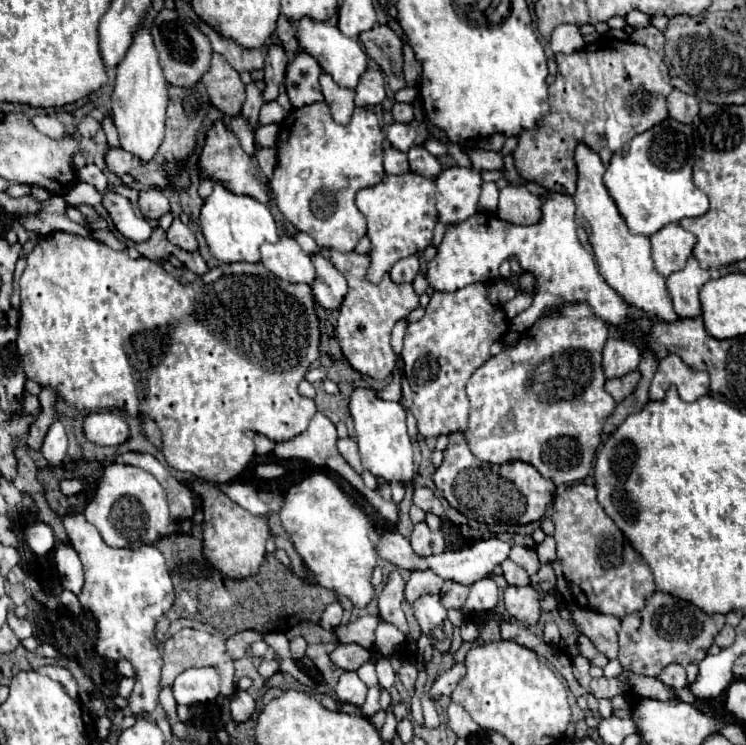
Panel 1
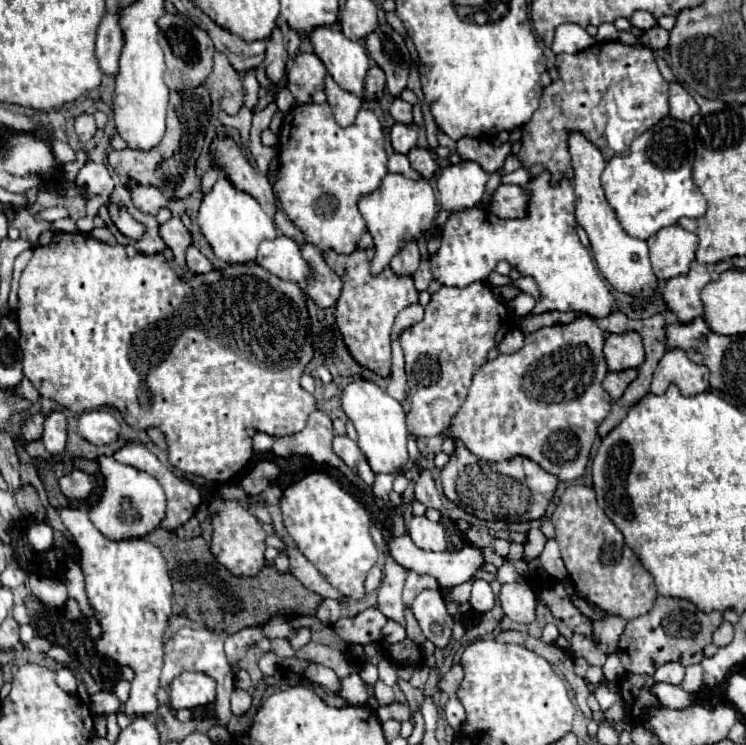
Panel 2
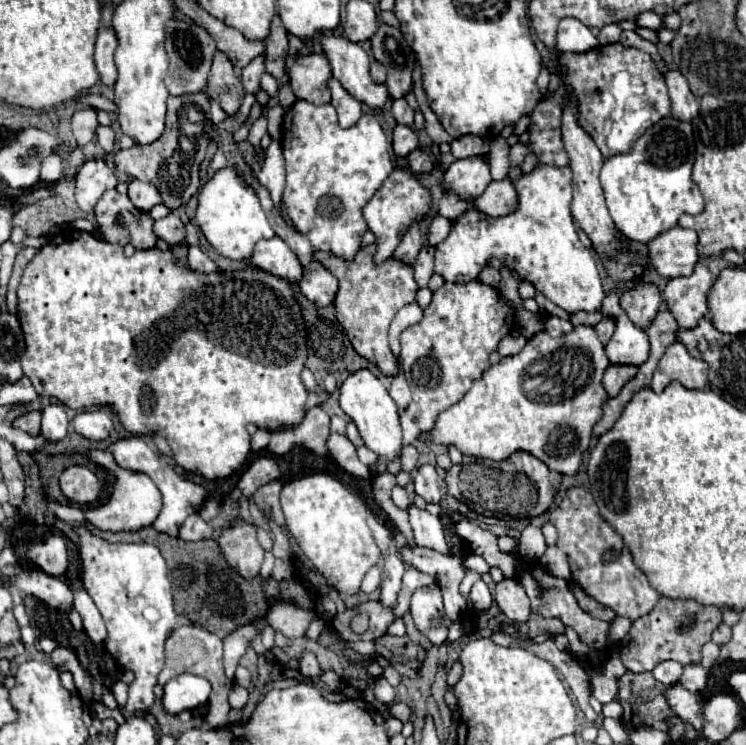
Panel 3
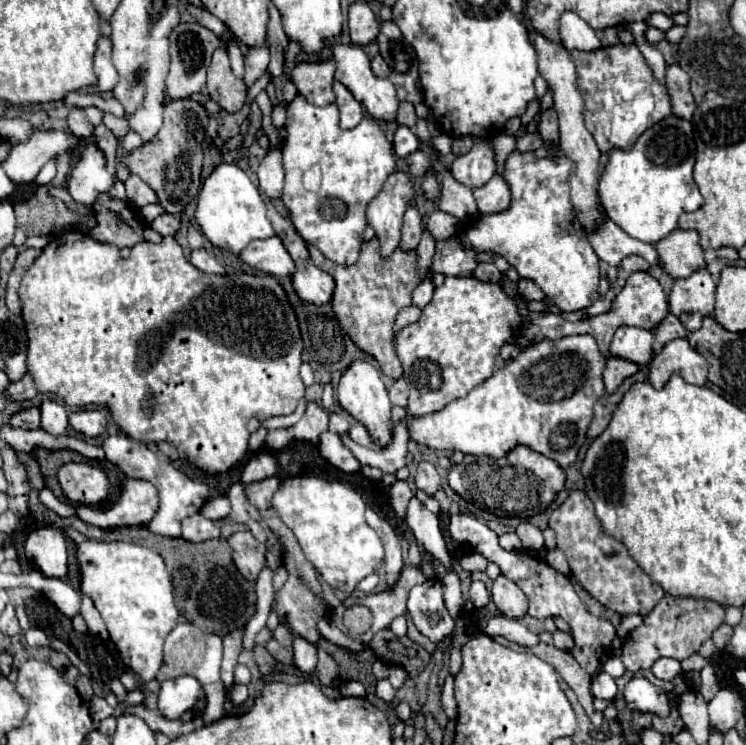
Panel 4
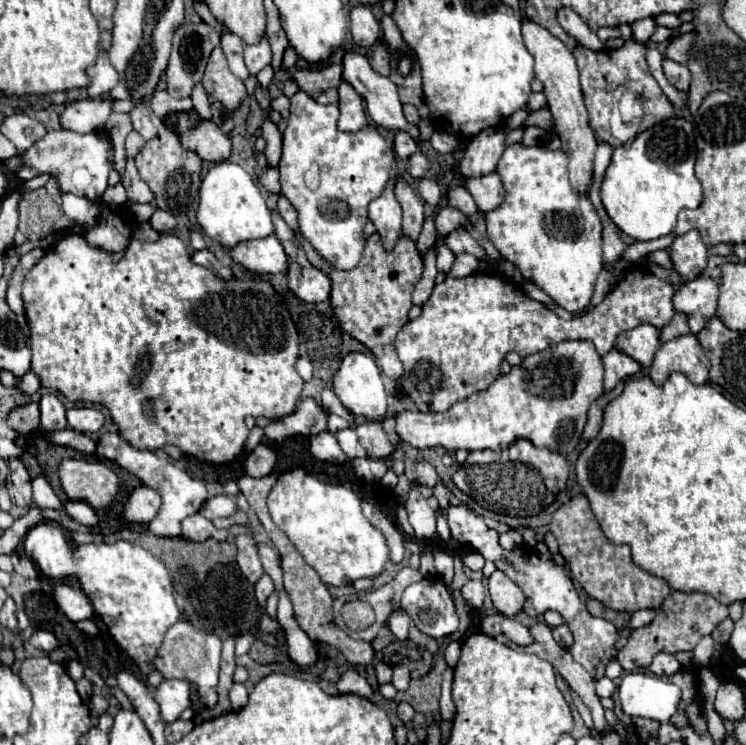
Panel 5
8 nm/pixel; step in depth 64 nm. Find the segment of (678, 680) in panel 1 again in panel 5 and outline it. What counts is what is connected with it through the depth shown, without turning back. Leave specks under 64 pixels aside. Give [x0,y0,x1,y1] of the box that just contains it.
[650,654,682,676]

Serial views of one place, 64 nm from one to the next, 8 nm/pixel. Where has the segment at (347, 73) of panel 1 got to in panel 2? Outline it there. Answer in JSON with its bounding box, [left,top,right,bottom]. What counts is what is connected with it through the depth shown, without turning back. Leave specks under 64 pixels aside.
[308,26,368,98]

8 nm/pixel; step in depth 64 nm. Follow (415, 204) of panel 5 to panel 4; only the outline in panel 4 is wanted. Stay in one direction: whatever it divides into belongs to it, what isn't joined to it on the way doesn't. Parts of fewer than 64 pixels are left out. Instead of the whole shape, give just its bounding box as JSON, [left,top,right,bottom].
[400,206,422,252]

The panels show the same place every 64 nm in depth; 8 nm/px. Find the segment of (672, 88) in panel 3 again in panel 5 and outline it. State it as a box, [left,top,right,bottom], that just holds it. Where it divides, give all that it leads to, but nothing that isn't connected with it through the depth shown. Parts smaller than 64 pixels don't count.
[664,60,690,92]

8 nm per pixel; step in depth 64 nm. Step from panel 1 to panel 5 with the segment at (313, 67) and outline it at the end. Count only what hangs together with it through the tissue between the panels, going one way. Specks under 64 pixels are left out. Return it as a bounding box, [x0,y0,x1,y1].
[294,64,342,104]

